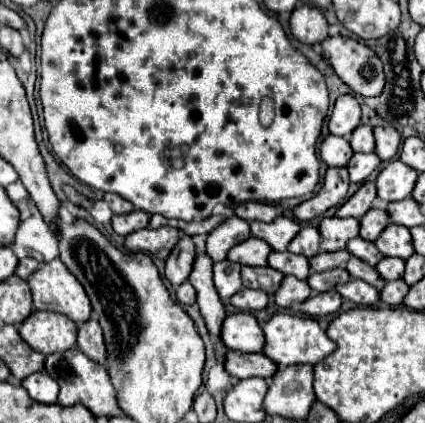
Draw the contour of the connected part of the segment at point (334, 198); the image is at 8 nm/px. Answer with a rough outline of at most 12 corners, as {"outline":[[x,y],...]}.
{"outline":[[346,167],[328,169],[320,191],[292,209],[298,221],[322,215],[346,197]]}

